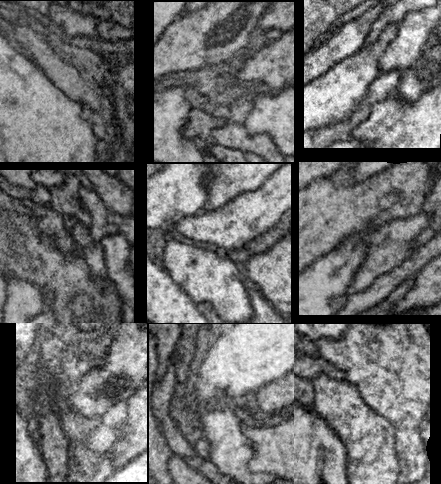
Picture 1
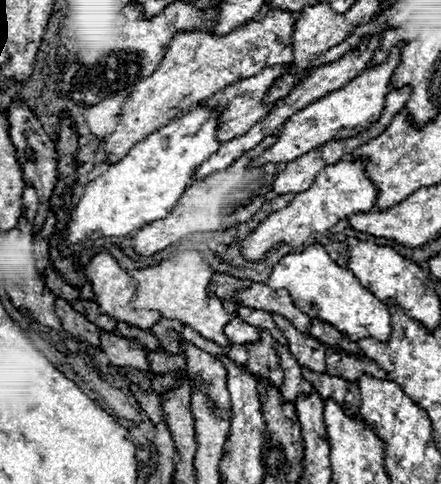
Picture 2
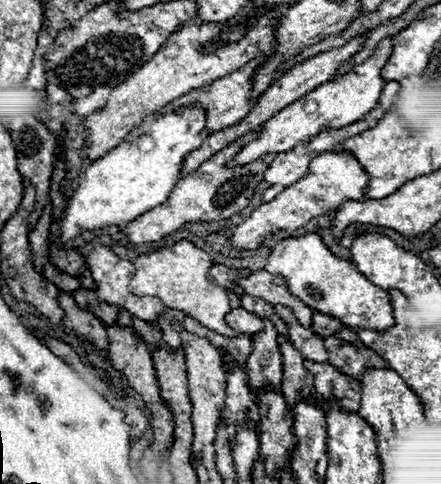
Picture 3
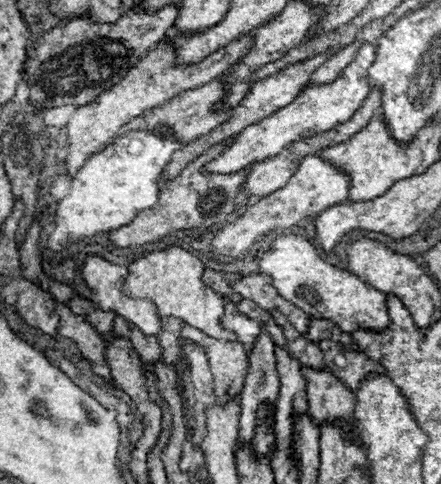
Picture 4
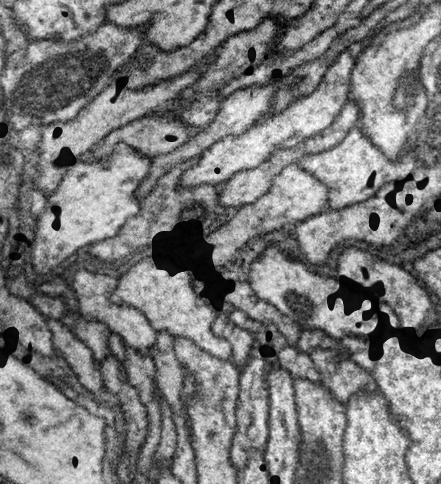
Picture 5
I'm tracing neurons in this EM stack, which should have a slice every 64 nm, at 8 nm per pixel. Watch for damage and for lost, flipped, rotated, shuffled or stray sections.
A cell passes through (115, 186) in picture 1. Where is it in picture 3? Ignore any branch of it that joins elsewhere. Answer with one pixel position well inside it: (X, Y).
(308, 342)

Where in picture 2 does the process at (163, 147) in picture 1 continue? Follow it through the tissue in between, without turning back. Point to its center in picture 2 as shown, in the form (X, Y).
(179, 289)

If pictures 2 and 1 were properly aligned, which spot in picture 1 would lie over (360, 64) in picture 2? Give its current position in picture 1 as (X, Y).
(342, 54)

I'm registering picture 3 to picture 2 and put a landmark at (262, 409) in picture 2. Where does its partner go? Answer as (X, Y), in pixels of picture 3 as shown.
(261, 395)

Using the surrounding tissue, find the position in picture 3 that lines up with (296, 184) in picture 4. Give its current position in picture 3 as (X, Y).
(305, 184)

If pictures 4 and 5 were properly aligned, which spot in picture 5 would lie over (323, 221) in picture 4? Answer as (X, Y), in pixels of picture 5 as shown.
(310, 225)

